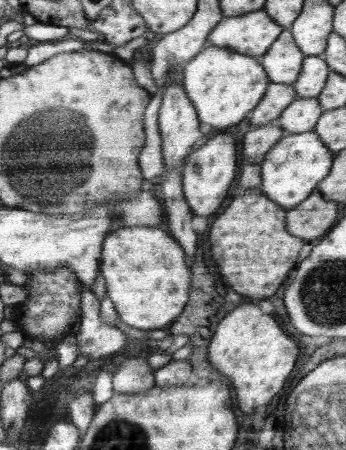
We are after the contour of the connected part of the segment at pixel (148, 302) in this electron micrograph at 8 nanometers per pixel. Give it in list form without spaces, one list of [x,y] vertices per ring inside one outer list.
[[[135,226],[109,232],[105,237],[104,248],[100,260],[100,274],[107,286],[107,295],[114,303],[116,312],[122,322],[140,330],[160,329],[170,324],[184,310],[190,296],[188,290],[191,279],[190,270],[186,266],[184,250],[179,242],[170,238],[160,227]]]

